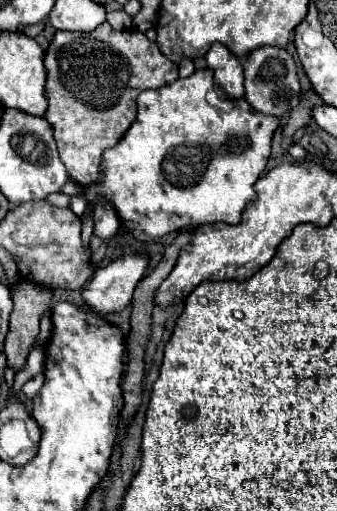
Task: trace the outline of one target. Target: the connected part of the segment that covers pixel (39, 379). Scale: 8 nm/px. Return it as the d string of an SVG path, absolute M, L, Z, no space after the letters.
M38 373L38 375L34 375L32 379L28 379L26 383L24 383L24 387L22 387L22 391L24 391L24 395L26 397L34 397L38 391L40 391L40 387L44 385L44 375L42 373Z

